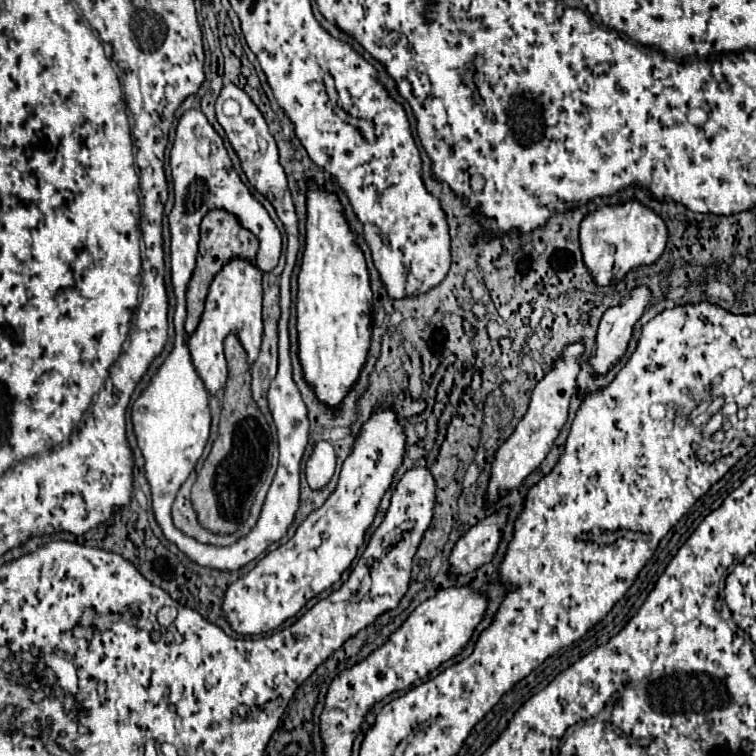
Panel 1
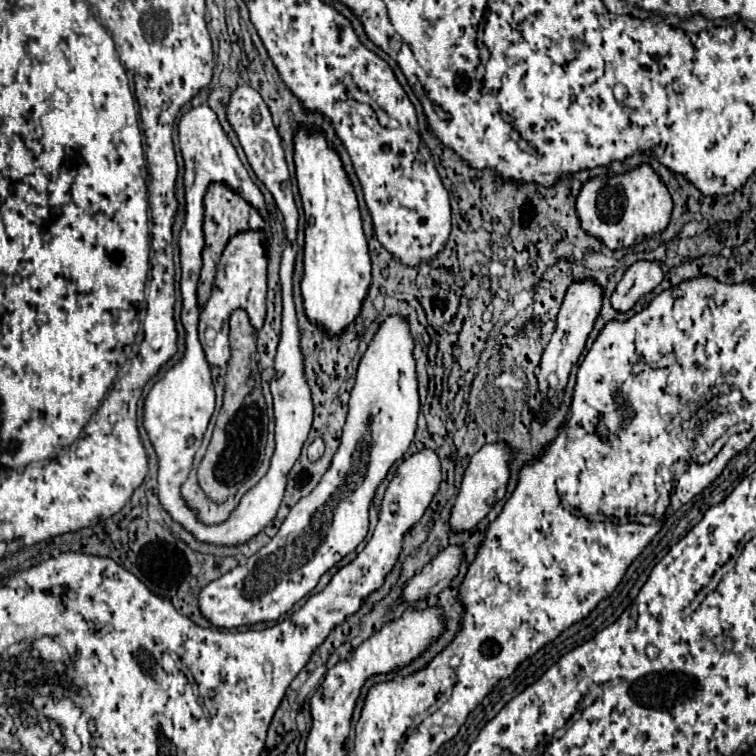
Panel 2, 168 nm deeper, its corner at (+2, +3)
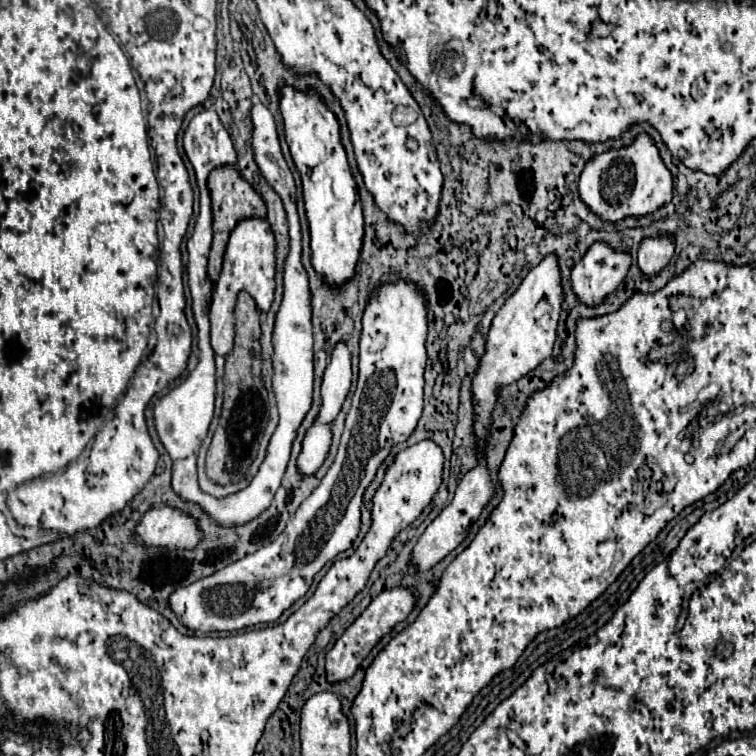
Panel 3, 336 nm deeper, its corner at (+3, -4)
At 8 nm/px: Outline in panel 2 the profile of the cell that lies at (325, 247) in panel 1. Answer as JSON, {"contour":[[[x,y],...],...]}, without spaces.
{"contour":[[[300,127],[294,145],[298,191],[306,215],[304,275],[300,283],[304,313],[308,321],[320,327],[328,337],[340,337],[360,315],[372,281],[358,201],[336,151],[328,147],[320,133],[308,133]]]}

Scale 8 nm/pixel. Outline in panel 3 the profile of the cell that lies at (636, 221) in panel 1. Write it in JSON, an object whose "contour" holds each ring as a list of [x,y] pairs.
{"contour":[[[643,132],[643,134],[637,134],[633,138],[631,146],[611,148],[609,152],[591,156],[589,162],[585,164],[583,172],[581,172],[581,178],[579,178],[579,194],[581,194],[583,202],[597,216],[601,216],[603,220],[609,220],[609,222],[617,222],[617,220],[621,220],[625,216],[645,216],[645,214],[651,214],[659,206],[671,202],[671,198],[673,198],[673,174],[669,172],[669,168],[661,160],[659,148],[655,146],[653,138]]]}

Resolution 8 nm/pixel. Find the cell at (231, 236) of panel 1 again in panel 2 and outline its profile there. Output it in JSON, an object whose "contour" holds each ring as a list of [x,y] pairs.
{"contour":[[[212,183],[208,187],[208,195],[204,197],[204,251],[202,251],[202,271],[200,271],[200,281],[198,281],[198,307],[202,309],[204,303],[210,297],[212,291],[212,283],[214,283],[214,271],[216,271],[216,263],[220,261],[220,255],[226,247],[226,243],[242,233],[242,231],[262,231],[266,227],[266,221],[256,213],[256,209],[252,209],[242,197],[236,197],[236,193],[232,193],[228,187],[224,185],[216,185]]]}

